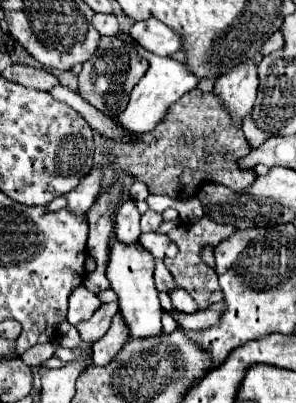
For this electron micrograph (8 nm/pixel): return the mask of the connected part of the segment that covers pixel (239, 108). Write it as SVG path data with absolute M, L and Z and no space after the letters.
M253 61L241 63L215 81L213 93L221 101L221 105L227 107L227 113L233 121L243 121L251 113L259 85L257 81L257 63Z

